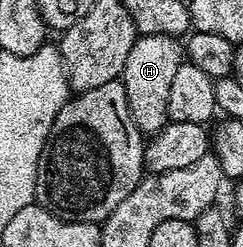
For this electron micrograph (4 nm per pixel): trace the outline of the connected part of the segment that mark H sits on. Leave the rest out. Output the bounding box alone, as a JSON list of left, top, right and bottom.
[121,34,184,134]

